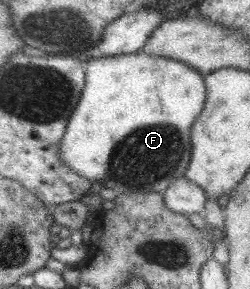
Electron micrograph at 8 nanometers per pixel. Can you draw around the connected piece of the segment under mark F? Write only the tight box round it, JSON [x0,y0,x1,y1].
[57,50,206,195]

